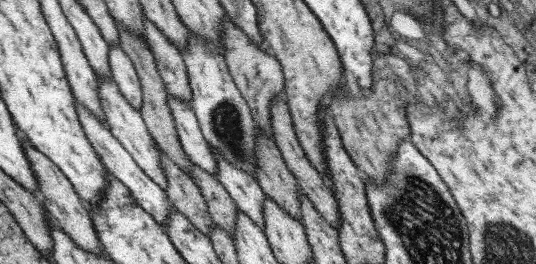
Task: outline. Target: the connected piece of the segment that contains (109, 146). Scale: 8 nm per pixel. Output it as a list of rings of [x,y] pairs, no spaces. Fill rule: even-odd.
[[[76,99],[73,105],[87,141],[98,155],[100,162],[104,165],[106,171],[115,176],[132,195],[132,198],[145,210],[152,218],[162,227],[167,226],[167,214],[169,213],[170,202],[167,200],[165,191],[162,190],[155,182],[152,182],[143,172],[142,169],[132,160],[132,157],[124,150],[124,147],[112,136],[112,133],[102,126],[89,110],[82,106]]]

